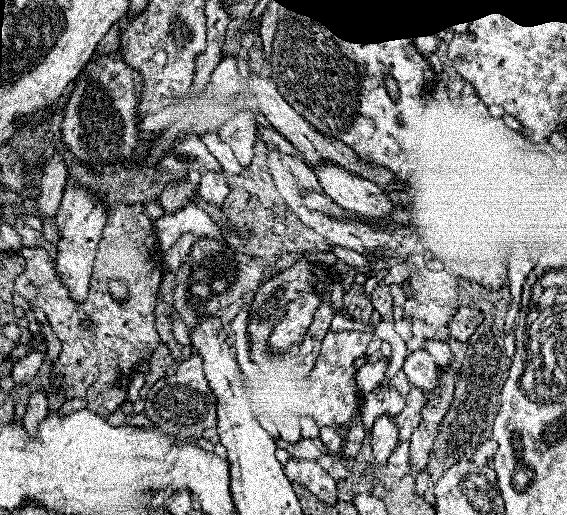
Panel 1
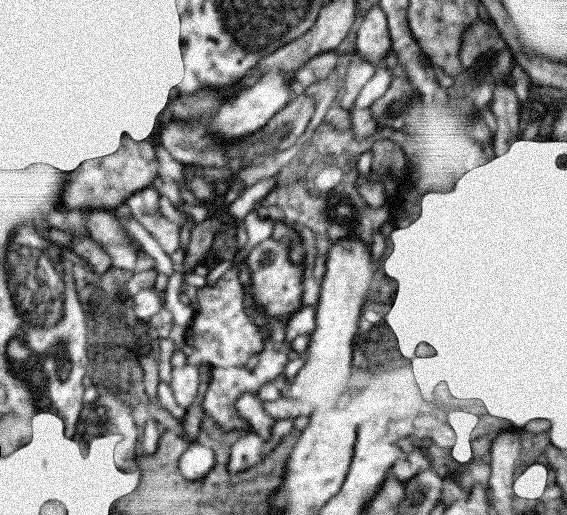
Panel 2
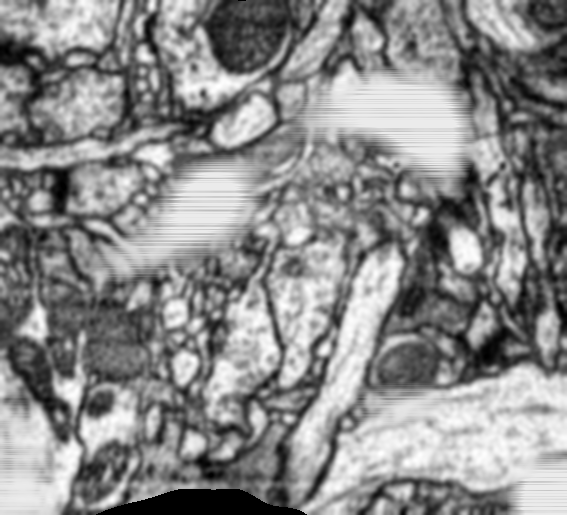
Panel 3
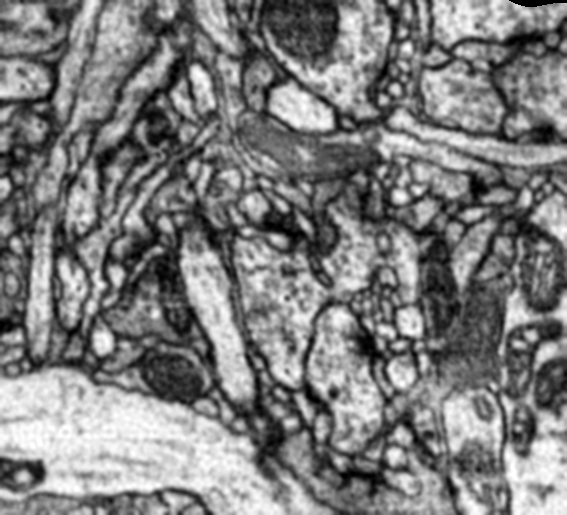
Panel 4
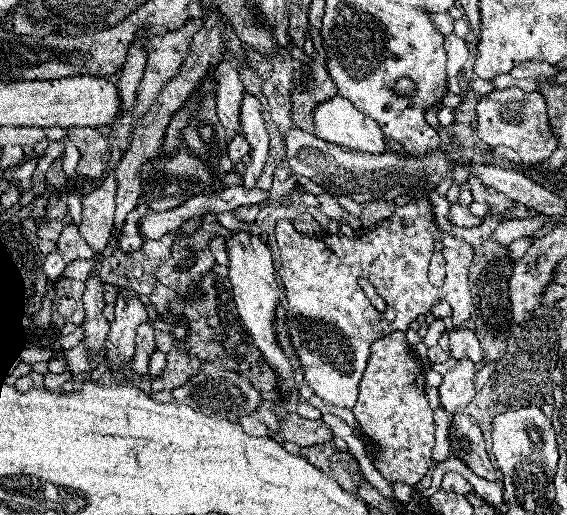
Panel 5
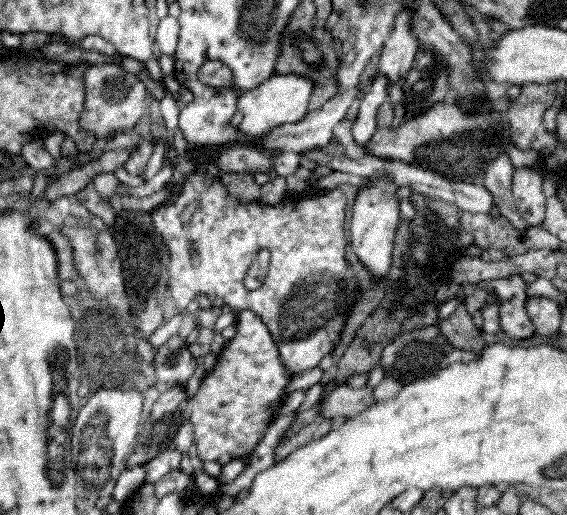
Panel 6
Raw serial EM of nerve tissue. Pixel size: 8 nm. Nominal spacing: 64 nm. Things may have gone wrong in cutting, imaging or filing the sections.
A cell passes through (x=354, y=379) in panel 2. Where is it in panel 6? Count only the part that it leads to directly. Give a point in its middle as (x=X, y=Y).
(x=388, y=389)

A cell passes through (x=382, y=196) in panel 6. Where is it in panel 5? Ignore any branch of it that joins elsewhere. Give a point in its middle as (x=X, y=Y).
(x=250, y=264)

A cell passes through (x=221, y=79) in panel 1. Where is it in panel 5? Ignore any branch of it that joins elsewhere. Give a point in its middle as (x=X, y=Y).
(x=255, y=131)

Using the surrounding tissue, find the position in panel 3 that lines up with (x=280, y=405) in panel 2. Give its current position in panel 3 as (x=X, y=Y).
(x=269, y=401)

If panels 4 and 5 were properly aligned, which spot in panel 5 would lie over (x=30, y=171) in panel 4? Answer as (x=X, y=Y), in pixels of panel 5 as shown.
(x=84, y=193)

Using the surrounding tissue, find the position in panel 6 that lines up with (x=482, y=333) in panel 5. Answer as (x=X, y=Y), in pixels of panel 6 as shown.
(x=157, y=319)

